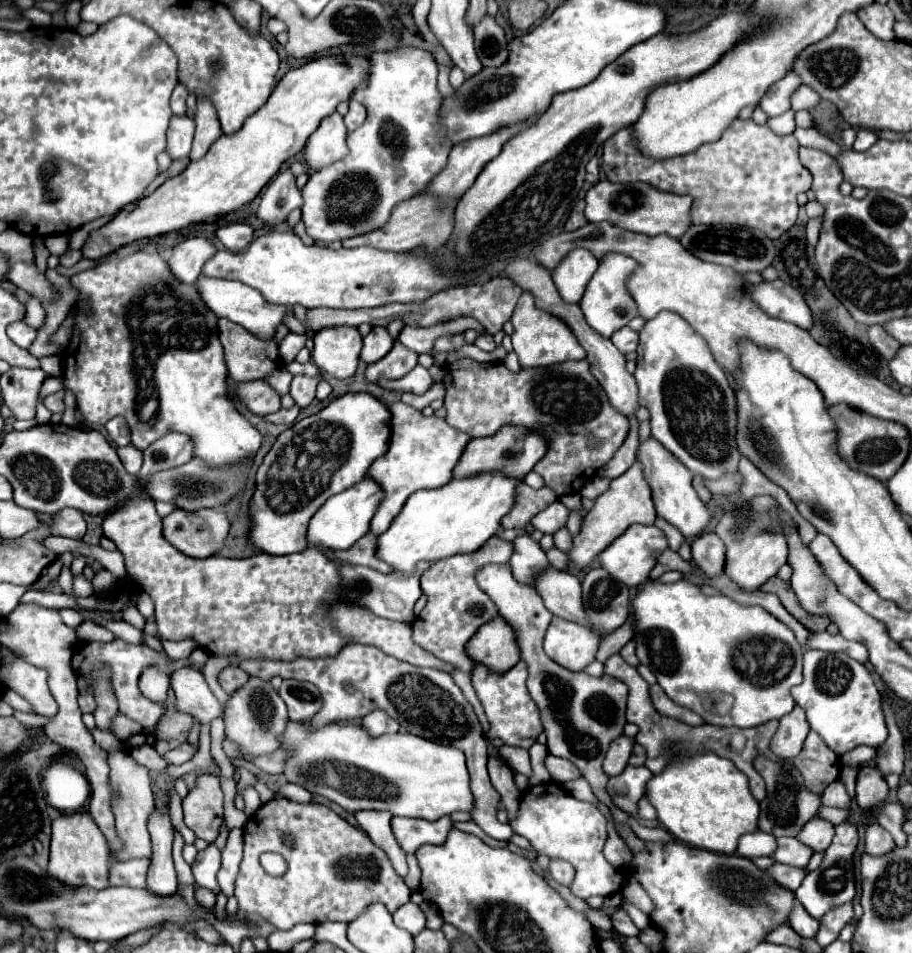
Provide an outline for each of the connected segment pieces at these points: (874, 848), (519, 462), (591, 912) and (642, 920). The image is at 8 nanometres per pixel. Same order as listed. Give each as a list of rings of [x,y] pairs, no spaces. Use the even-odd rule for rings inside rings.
[[[870,821],[866,827],[866,853],[872,855],[882,855],[884,851],[892,851],[894,847],[894,839],[892,835],[888,835],[888,831],[884,831],[876,821]]]
[[[502,427],[496,435],[472,439],[466,445],[458,465],[454,467],[454,479],[468,479],[488,471],[500,471],[504,475],[510,475],[512,479],[524,479],[524,475],[532,471],[532,467],[544,457],[544,453],[546,439],[542,435],[536,435],[534,431],[524,431],[522,427]]]
[[[588,909],[585,911],[585,916],[594,927],[604,931],[612,931],[613,927],[610,917],[601,910]]]
[[[622,905],[622,909],[632,917],[632,921],[636,923],[636,927],[638,927],[638,929],[646,929],[646,927],[650,925],[648,915],[646,915],[646,913],[642,913],[638,907],[634,907],[634,905]]]

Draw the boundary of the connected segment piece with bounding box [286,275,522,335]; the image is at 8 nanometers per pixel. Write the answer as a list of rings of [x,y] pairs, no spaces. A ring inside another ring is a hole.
[[[500,275],[494,277],[486,283],[476,283],[476,285],[458,285],[458,287],[450,287],[446,291],[438,291],[436,295],[428,297],[426,301],[420,303],[388,303],[388,305],[380,305],[380,307],[372,307],[372,309],[312,309],[306,313],[306,323],[300,323],[294,315],[290,315],[286,327],[294,333],[304,333],[306,327],[318,331],[322,327],[334,327],[334,325],[348,325],[348,327],[358,327],[360,323],[370,323],[374,325],[388,325],[392,319],[402,319],[406,325],[420,325],[420,327],[428,327],[428,325],[436,325],[444,319],[454,319],[460,315],[468,315],[474,317],[476,321],[482,323],[484,331],[494,335],[502,329],[502,325],[512,317],[514,305],[520,297],[522,289],[520,285],[516,285],[512,279]]]

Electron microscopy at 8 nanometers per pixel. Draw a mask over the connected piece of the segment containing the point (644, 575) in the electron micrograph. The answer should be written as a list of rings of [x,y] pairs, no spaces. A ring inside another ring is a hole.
[[[632,525],[632,527],[628,527],[628,531],[624,531],[624,535],[620,535],[610,547],[606,547],[600,553],[600,565],[610,575],[614,575],[622,583],[626,583],[628,587],[638,587],[650,579],[650,571],[666,547],[668,547],[668,541],[658,527],[654,527],[654,525],[648,525],[648,527]]]

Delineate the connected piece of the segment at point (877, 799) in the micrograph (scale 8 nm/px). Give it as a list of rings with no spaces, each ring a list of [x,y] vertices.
[[[862,767],[858,771],[858,781],[856,781],[856,801],[860,809],[870,809],[876,803],[884,803],[886,795],[888,795],[888,785],[880,769]]]

